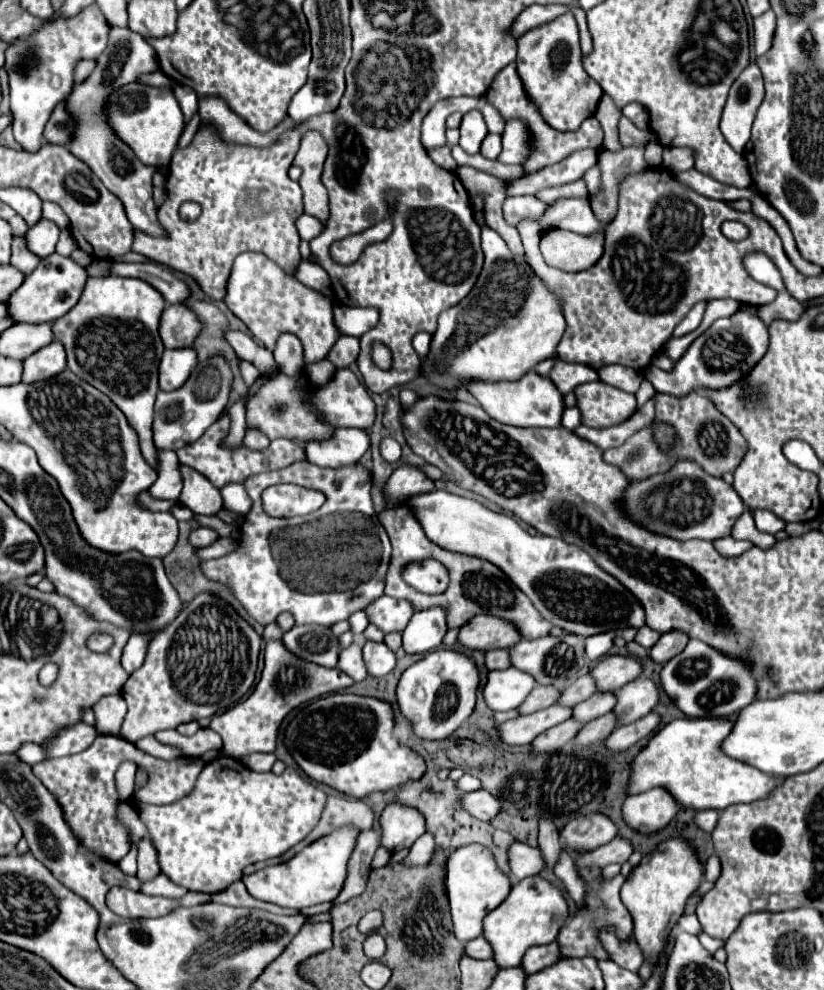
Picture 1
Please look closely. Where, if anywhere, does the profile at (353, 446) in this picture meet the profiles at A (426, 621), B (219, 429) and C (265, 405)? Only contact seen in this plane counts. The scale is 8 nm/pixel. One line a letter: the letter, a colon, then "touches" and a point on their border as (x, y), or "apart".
A: apart
B: touches (305, 452)
C: touches (333, 430)

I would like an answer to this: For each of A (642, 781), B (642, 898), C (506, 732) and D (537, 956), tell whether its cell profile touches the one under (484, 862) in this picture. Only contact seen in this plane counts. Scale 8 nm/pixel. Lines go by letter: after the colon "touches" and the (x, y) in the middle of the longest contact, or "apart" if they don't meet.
A: apart
B: apart
C: apart
D: apart

